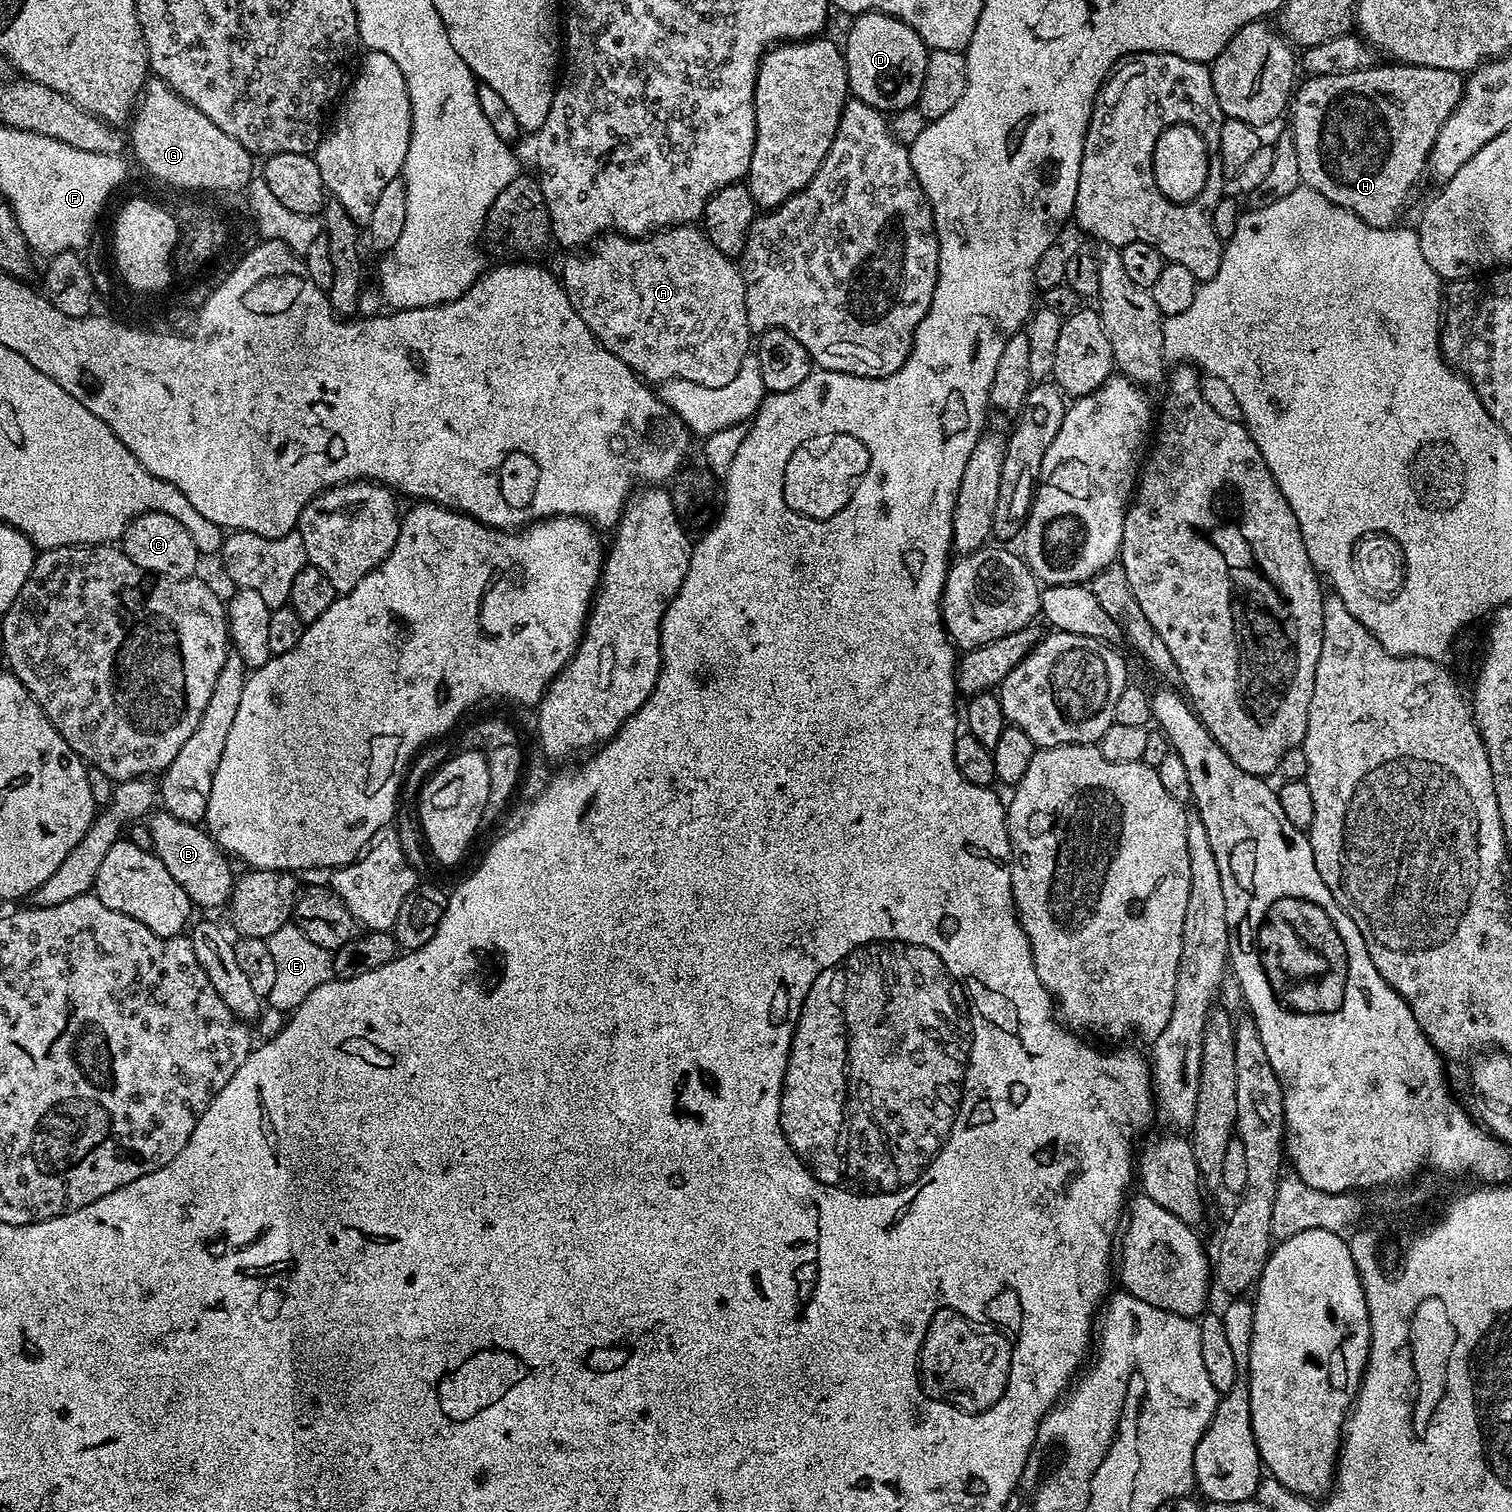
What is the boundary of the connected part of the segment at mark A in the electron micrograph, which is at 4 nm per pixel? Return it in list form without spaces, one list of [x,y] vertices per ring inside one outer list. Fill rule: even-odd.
[[[695,223],[673,224],[671,228],[661,228],[649,235],[638,237],[609,231],[603,236],[597,236],[591,245],[583,250],[565,256],[568,257],[565,258],[560,272],[558,271],[558,279],[564,286],[564,293],[570,298],[570,306],[574,306],[574,310],[582,318],[582,322],[586,322],[598,343],[610,350],[610,354],[622,358],[622,362],[626,362],[626,366],[630,366],[630,370],[641,380],[685,380],[698,386],[726,386],[726,382],[731,382],[734,374],[738,374],[738,366],[742,366],[744,359],[749,356],[748,339],[753,339],[754,333],[749,328],[746,318],[746,286],[742,282],[742,274],[739,267],[707,239],[703,227]]]

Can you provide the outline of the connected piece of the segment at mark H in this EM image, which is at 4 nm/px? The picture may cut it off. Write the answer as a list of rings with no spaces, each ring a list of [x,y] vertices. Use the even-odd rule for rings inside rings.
[[[1384,62],[1384,65],[1382,64],[1367,68],[1366,70],[1351,72],[1350,74],[1314,76],[1305,79],[1305,84],[1302,85],[1303,83],[1301,83],[1295,89],[1290,101],[1290,116],[1292,112],[1290,135],[1294,146],[1298,150],[1298,170],[1300,171],[1303,187],[1314,190],[1318,194],[1322,194],[1322,198],[1326,198],[1330,202],[1350,210],[1358,218],[1362,218],[1362,222],[1366,222],[1370,226],[1391,228],[1399,221],[1396,219],[1403,214],[1404,207],[1408,204],[1408,195],[1415,190],[1416,183],[1423,178],[1424,172],[1426,176],[1426,169],[1429,167],[1428,156],[1432,153],[1432,147],[1438,138],[1438,130],[1442,130],[1446,118],[1450,118],[1450,114],[1458,106],[1458,102],[1464,93],[1465,77],[1458,72],[1438,70],[1430,66],[1414,66],[1413,64],[1401,64],[1399,62]]]

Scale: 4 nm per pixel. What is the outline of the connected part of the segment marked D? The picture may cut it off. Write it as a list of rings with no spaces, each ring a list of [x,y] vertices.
[[[862,12],[851,21],[848,28],[848,37],[842,40],[842,51],[846,70],[848,71],[848,90],[855,99],[866,102],[866,106],[874,106],[878,111],[891,114],[891,112],[904,112],[908,107],[915,105],[922,94],[922,82],[926,82],[928,69],[927,44],[920,35],[906,22],[886,12]]]

